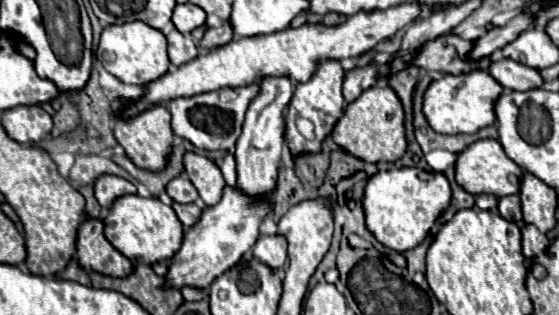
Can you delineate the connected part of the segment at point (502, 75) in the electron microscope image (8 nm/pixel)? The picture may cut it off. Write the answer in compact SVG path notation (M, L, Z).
M494 52L490 58L488 74L508 90L532 90L542 84L538 70L518 64L514 60L506 60L500 52Z

